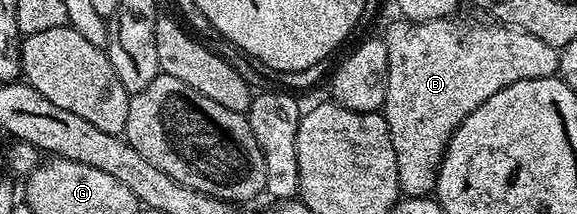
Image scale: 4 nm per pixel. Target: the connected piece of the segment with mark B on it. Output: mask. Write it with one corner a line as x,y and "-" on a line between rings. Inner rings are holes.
451,17
435,18
425,22
399,20
382,31
386,48
388,71
384,74
384,104
382,113
390,128
390,140
394,144
394,156
398,160
400,189
409,198
423,198
436,188
436,177
448,147
452,133
460,127
462,120
474,112
494,92
502,92
518,80
550,78
560,69
560,50
538,40
525,30
509,28
503,24
492,26
468,26
464,31
452,23

